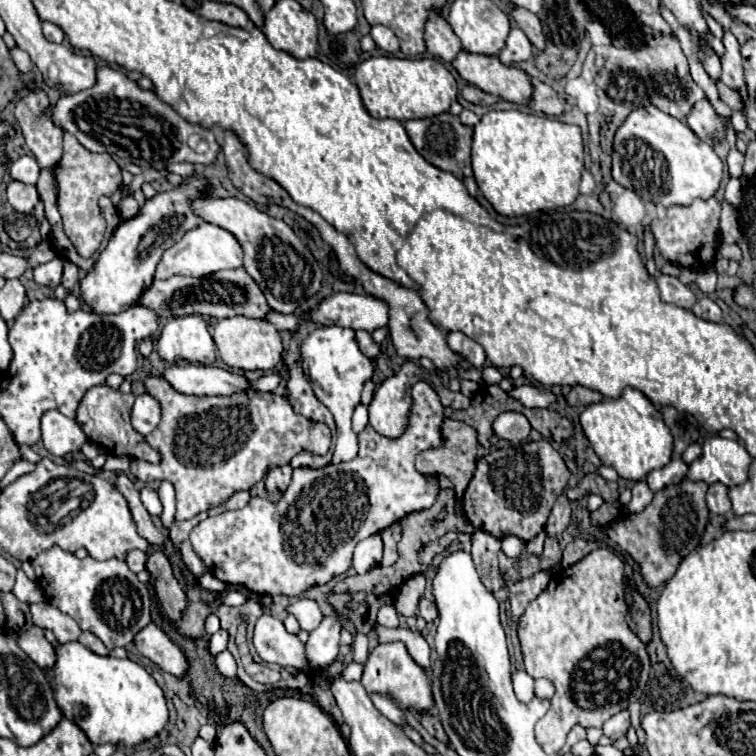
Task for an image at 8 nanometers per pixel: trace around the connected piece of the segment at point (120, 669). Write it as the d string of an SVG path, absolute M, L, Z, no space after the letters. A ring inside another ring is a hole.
M78 641L72 643L60 643L56 649L56 665L44 669L44 675L48 677L54 693L54 701L62 715L76 723L86 737L90 739L92 745L102 745L102 743L116 743L122 747L134 747L140 745L146 739L152 739L158 735L166 721L168 721L168 707L162 689L154 681L152 675L144 671L138 663L132 659L116 659L116 657L102 657L92 653L88 647L84 647Z

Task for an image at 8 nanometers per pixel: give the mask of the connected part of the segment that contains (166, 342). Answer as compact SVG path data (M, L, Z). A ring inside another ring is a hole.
M200 315L170 319L160 333L158 355L168 363L184 359L212 365L216 361L216 343L208 331L208 323Z

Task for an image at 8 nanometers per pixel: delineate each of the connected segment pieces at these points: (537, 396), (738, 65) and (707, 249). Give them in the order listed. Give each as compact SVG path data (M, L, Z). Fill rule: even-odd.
M530 385L514 387L508 395L518 399L526 407L550 407L552 403L556 403L556 395L554 393L546 393L546 391L540 393L536 387L530 387Z
M724 31L722 43L724 43L724 49L726 49L724 55L720 57L720 63L722 63L722 81L724 81L730 89L736 89L736 87L744 85L740 45L738 45L736 37L734 37L730 31Z
M716 197L702 201L696 199L690 207L670 207L664 219L654 219L650 231L656 239L660 253L682 267L690 269L704 269L714 261L714 251L718 247L718 217L720 217L720 201Z

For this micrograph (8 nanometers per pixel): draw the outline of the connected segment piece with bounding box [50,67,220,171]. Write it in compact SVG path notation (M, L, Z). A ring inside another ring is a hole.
M102 67L98 71L98 81L94 87L90 89L84 89L80 93L74 93L74 95L66 95L66 97L60 97L58 99L58 105L54 105L50 109L50 117L52 121L62 127L64 131L72 133L78 137L78 141L90 149L90 151L96 151L96 153L110 153L110 155L116 155L128 163L134 163L142 169L164 169L166 165L170 163L178 163L178 161L188 161L188 163L212 163L218 155L218 143L212 135L210 129L202 127L202 125L196 125L196 123L190 123L186 119L182 119L168 103L160 101L160 97L156 97L156 93L150 89L140 89L136 81L128 79L126 73L122 69L112 69L112 67ZM190 135L200 135L206 143L208 143L208 151L206 153L196 153L188 147L188 137Z

